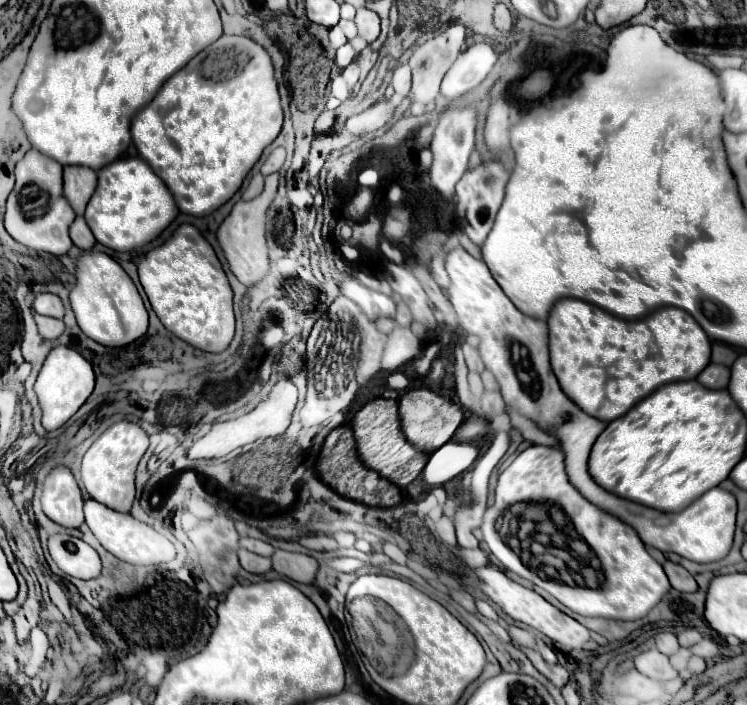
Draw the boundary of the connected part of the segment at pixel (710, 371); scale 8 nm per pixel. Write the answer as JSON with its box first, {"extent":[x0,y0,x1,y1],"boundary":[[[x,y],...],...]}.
{"extent":[697,364,729,390],"boundary":[[[709,364],[697,376],[697,382],[703,384],[705,388],[713,388],[713,390],[727,388],[727,384],[729,384],[729,368],[723,366],[723,364]]]}

